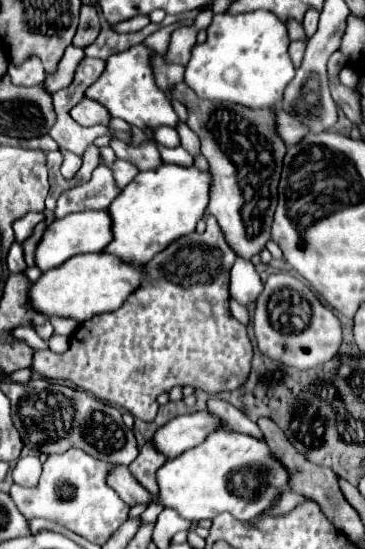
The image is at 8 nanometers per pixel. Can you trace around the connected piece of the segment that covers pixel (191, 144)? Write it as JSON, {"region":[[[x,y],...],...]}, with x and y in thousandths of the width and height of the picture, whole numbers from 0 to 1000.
{"region":[[[490,220],[482,230],[482,239],[488,239],[488,246],[493,246],[493,264],[504,268],[504,271],[515,271],[521,275],[521,282],[542,282],[542,275],[548,275],[548,260],[542,260],[542,253],[537,253],[537,246],[515,235],[510,224]]]}

